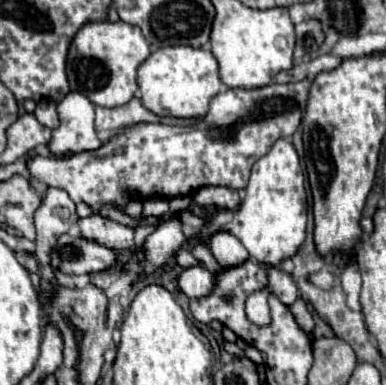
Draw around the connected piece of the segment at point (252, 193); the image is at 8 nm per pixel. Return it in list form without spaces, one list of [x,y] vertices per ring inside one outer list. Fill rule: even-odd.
[[[279,138],[269,150],[269,154],[265,154],[253,164],[251,178],[245,188],[245,198],[239,210],[233,214],[233,220],[225,226],[225,230],[241,240],[251,258],[255,258],[261,264],[277,266],[281,260],[293,256],[299,250],[299,246],[305,240],[305,226],[305,176],[295,146],[289,140]]]

